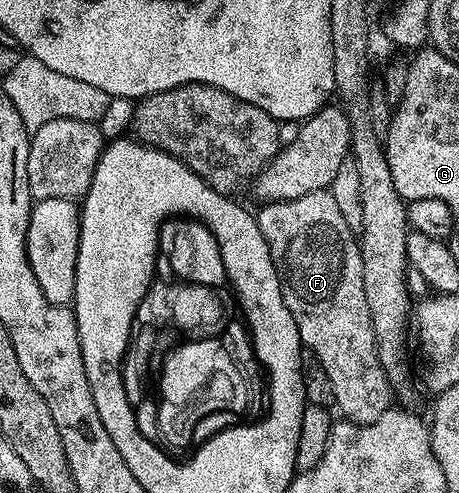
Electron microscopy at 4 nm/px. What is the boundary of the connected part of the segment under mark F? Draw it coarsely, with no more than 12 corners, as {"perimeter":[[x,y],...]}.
{"perimeter":[[329,189],[256,211],[352,423],[391,410],[362,253]]}

